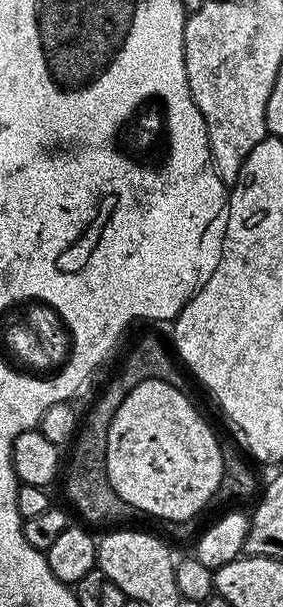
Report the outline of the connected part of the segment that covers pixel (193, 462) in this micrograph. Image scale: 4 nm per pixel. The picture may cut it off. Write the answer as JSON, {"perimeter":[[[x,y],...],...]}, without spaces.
{"perimeter":[[[157,378],[147,380],[117,403],[117,411],[107,432],[107,460],[105,471],[111,480],[111,488],[134,511],[142,510],[153,518],[166,518],[169,522],[185,522],[193,518],[223,486],[226,455],[213,435],[205,418],[189,403],[188,393],[177,390],[171,384]]]}

